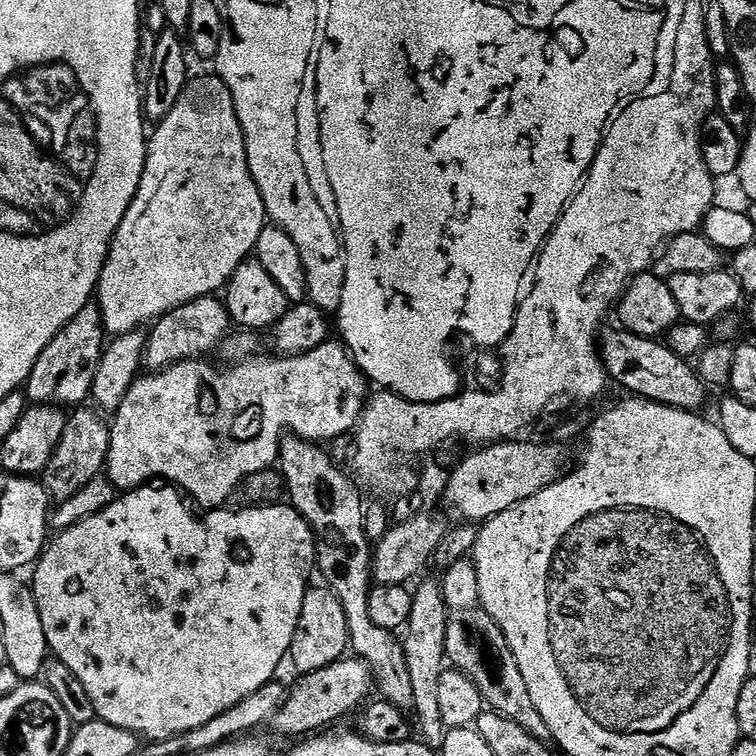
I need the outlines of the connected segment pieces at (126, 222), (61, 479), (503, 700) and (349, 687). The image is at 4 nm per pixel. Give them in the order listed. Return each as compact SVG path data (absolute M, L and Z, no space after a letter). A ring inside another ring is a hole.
M194 76L185 83L178 102L174 102L174 110L170 110L170 114L166 114L166 118L155 125L156 133L153 136L151 133L148 140L148 153L146 154L146 162L142 170L140 185L130 202L130 206L126 210L126 214L122 218L122 222L118 226L118 230L114 234L111 246L108 247L108 257L104 263L104 269L100 275L98 285L98 305L101 317L104 319L105 333L109 337L121 336L127 332L143 329L145 326L159 320L160 317L165 316L166 313L173 312L175 308L186 306L190 302L200 300L204 296L219 293L219 288L221 291L227 285L228 279L232 277L234 270L238 270L241 262L249 259L255 253L258 234L262 234L262 230L266 226L266 213L264 211L264 203L262 202L262 194L250 174L250 166L246 162L246 150L242 146L241 141L236 139L236 137L240 136L240 123L236 117L234 106L227 99L220 100L217 104L212 104L211 78L208 76ZM212 128L221 128L222 131L229 132L230 135L234 136L236 140L228 140L225 144L218 145L212 152Z
M80 406L68 416L66 430L62 430L62 442L58 442L54 458L50 458L42 473L42 483L53 501L74 498L74 494L78 494L86 482L97 479L105 471L111 437L109 421L95 407Z
M478 607L449 615L445 654L447 663L455 671L463 673L474 682L474 686L478 686L485 705L491 711L510 718L512 722L518 722L534 738L545 742L552 740L550 726L546 726L538 706L534 706L534 698L530 698L530 690L526 690L526 678L522 678L518 658L514 658L506 642L506 634L502 634L488 612Z
M359 658L339 660L330 666L322 666L322 670L305 672L299 679L293 688L287 689L284 705L272 715L270 728L280 736L308 738L335 725L332 724L335 720L342 719L352 711L355 713L369 699L368 691L372 692L374 688L372 668Z

